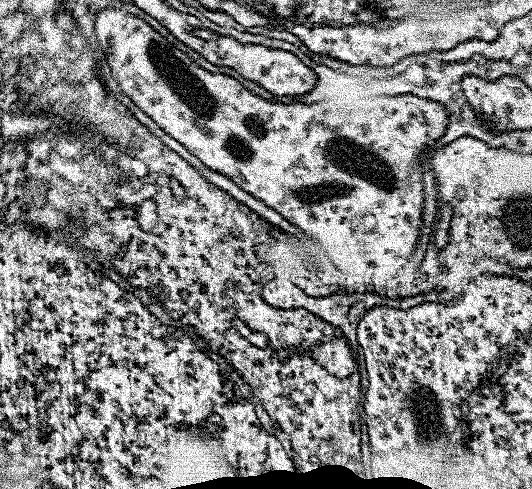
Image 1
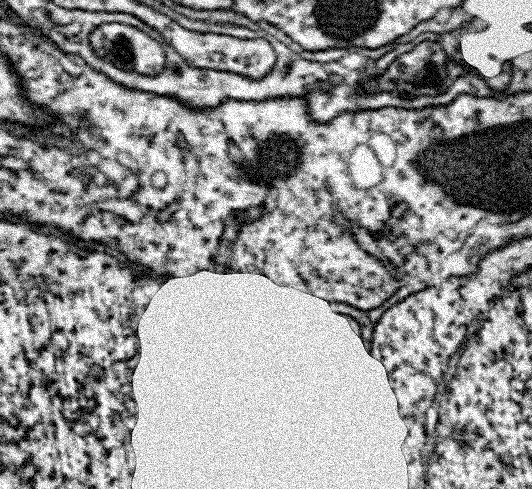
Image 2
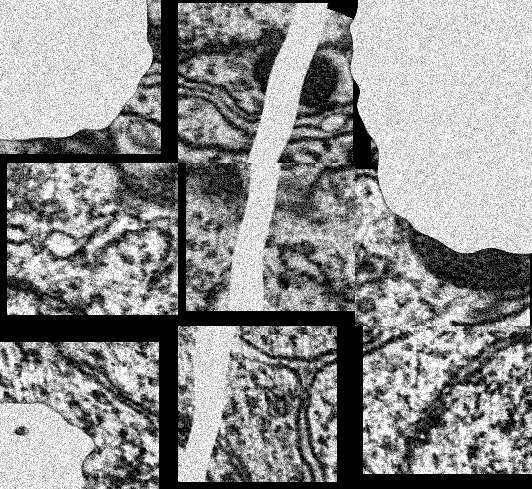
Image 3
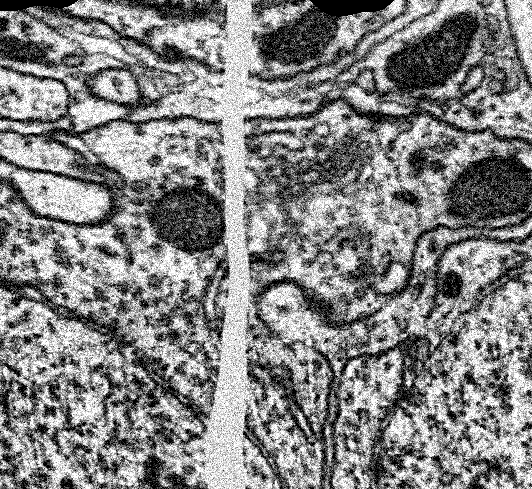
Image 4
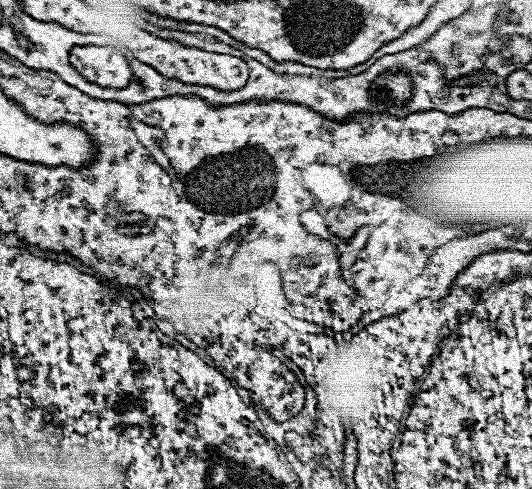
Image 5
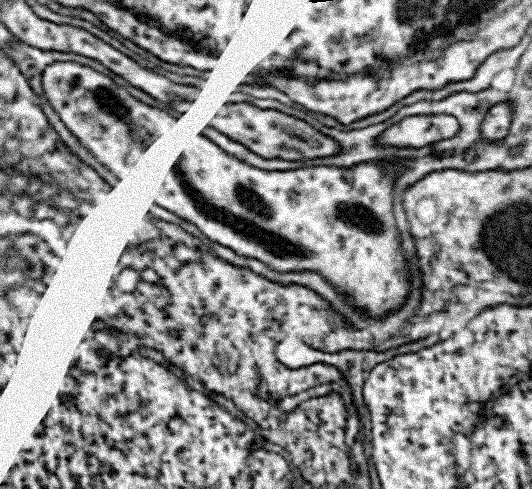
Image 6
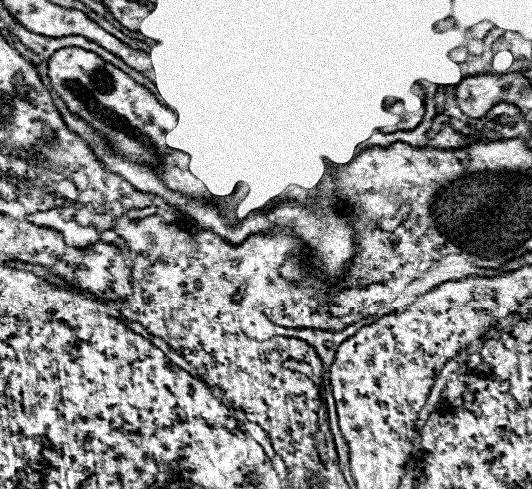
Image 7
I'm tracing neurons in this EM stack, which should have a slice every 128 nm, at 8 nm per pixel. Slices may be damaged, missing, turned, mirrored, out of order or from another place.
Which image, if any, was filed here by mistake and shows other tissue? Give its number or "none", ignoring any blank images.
none

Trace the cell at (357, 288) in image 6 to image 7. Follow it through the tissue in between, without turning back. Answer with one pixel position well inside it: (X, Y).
(126, 111)

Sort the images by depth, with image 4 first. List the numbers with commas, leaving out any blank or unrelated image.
4, 5, 2, 3, 7, 6, 1

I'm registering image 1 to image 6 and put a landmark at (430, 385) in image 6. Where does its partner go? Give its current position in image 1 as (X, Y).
(419, 341)

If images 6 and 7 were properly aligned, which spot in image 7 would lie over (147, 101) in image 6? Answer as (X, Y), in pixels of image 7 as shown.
(140, 88)

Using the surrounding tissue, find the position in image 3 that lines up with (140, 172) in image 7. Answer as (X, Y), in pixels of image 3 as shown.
(111, 188)

